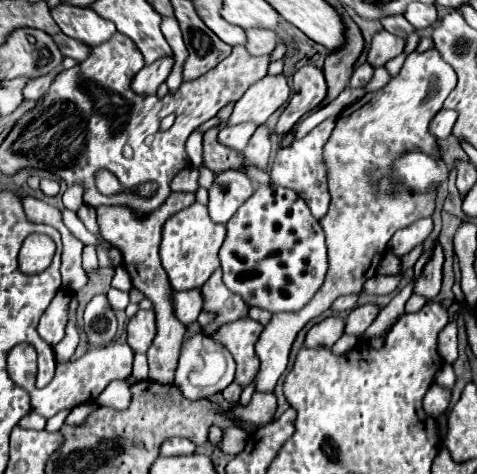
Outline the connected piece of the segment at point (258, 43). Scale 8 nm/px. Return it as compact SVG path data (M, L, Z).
M248 29L246 35L248 35L246 49L252 55L268 55L274 51L274 47L278 43L276 31L270 31L270 29Z

